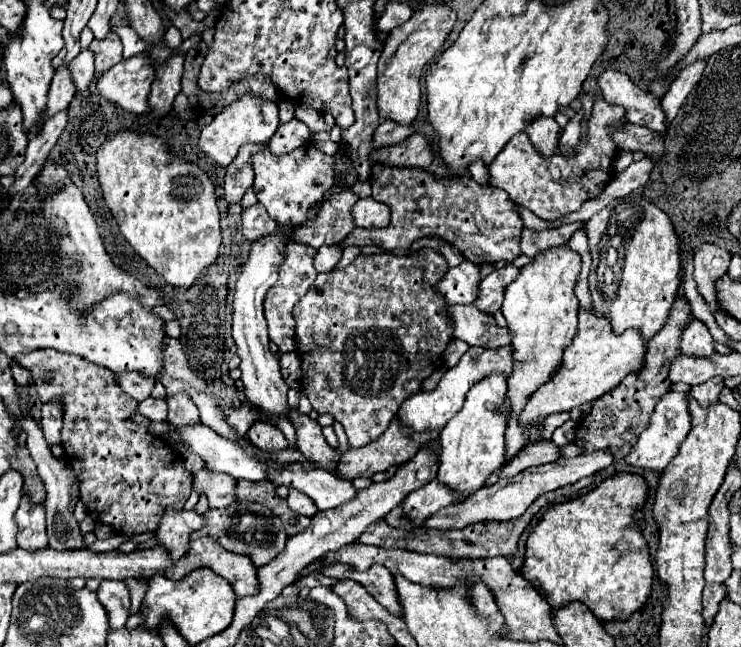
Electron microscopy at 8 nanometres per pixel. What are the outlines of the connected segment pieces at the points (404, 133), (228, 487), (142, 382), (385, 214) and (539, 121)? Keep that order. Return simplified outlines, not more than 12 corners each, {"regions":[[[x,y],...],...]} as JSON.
{"regions":[[[383,120],[373,134],[373,146],[393,146],[415,130]],[[203,468],[193,476],[209,508],[235,502],[237,480]],[[137,372],[115,374],[121,390],[137,402],[151,396],[155,382]],[[373,198],[353,206],[359,228],[385,228],[389,206]],[[535,118],[525,132],[545,156],[553,154],[561,128],[553,118]]]}

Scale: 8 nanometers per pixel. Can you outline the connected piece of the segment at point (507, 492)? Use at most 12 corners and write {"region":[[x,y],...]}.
{"region":[[609,450],[533,466],[427,518],[461,530],[519,518],[541,494],[613,464]]}

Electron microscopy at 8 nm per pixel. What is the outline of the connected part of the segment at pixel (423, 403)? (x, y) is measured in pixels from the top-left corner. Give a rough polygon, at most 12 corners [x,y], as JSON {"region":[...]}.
{"region":[[511,346],[469,348],[433,392],[407,398],[397,416],[441,430],[473,384],[511,374]]}

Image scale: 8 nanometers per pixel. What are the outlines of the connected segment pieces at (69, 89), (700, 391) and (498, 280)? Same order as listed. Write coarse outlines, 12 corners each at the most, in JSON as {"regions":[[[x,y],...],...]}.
{"regions":[[[67,62],[55,70],[45,120],[75,96]],[[711,378],[693,386],[691,394],[699,406],[719,400],[723,378]],[[509,264],[479,284],[473,302],[485,314],[501,310],[505,288],[519,276]]]}

